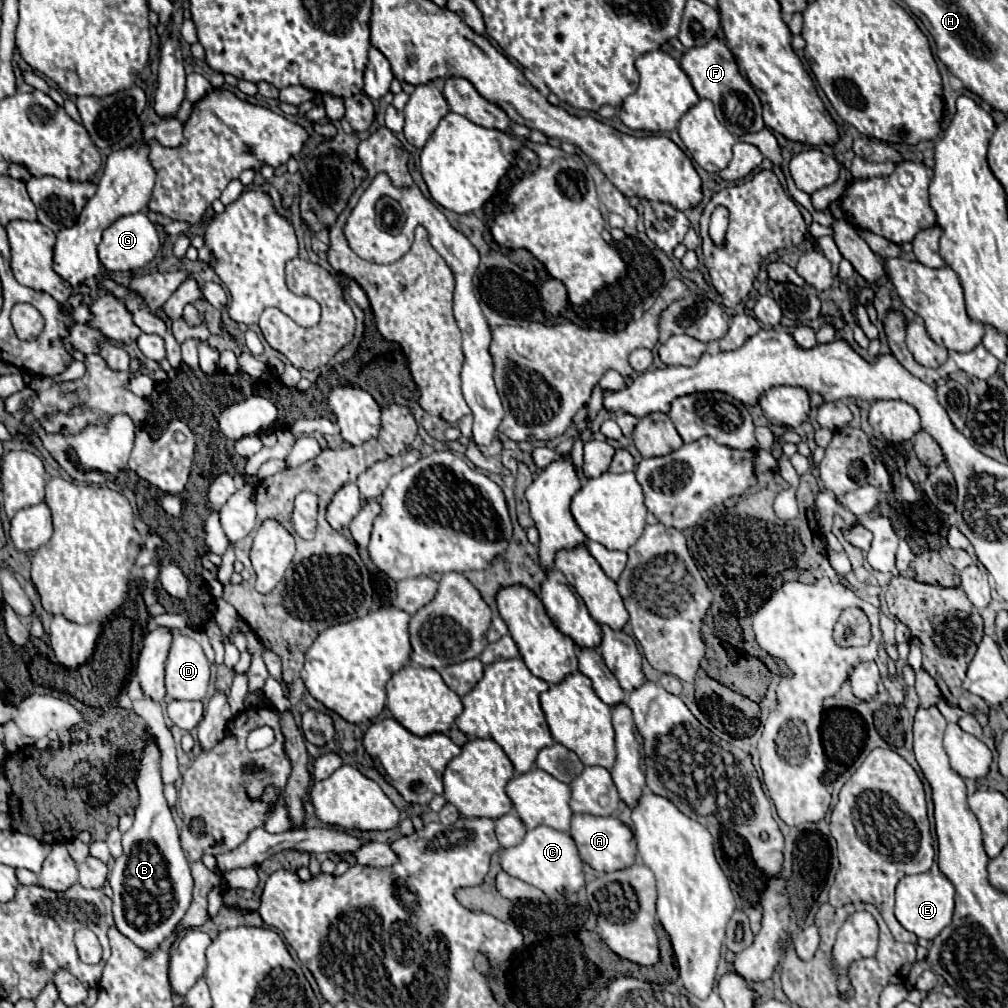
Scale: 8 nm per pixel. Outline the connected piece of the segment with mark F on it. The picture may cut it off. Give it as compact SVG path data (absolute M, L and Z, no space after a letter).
M713 38L707 46L701 48L691 48L683 54L681 58L681 68L689 76L695 92L699 98L707 98L715 104L715 116L717 120L733 134L733 136L743 136L743 134L753 134L765 128L765 122L761 118L761 102L751 88L751 84L739 74L737 62L729 48L725 46L723 40Z

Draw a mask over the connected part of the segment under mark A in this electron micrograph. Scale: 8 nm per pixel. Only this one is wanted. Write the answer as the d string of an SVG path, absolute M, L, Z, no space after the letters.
M573 814L569 836L575 840L579 856L585 864L599 872L615 872L623 866L631 866L635 862L635 838L631 830L613 816L593 816L593 814Z

